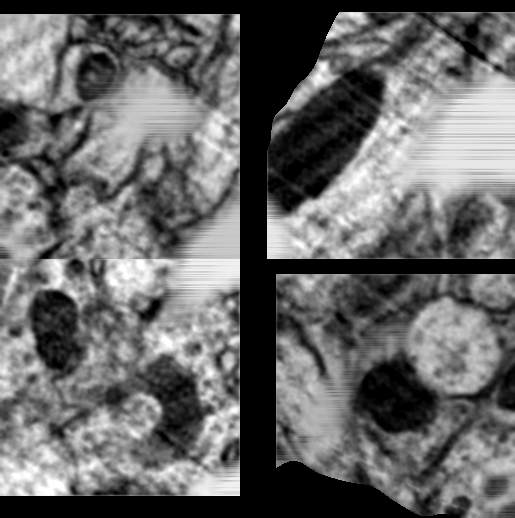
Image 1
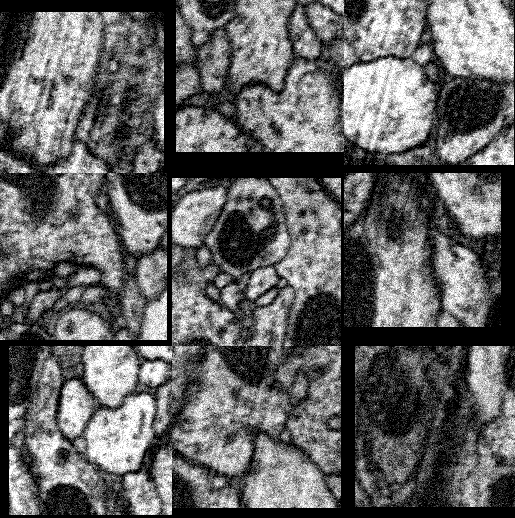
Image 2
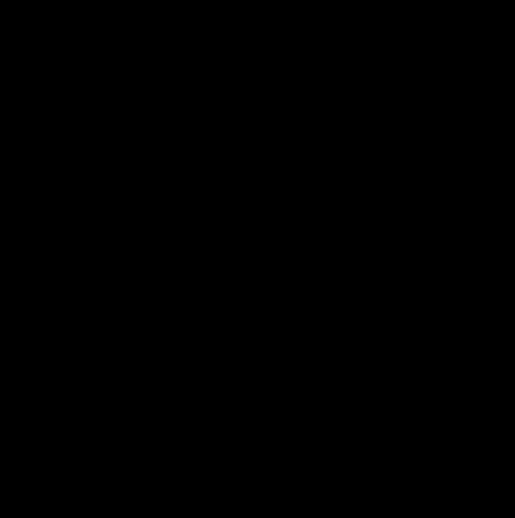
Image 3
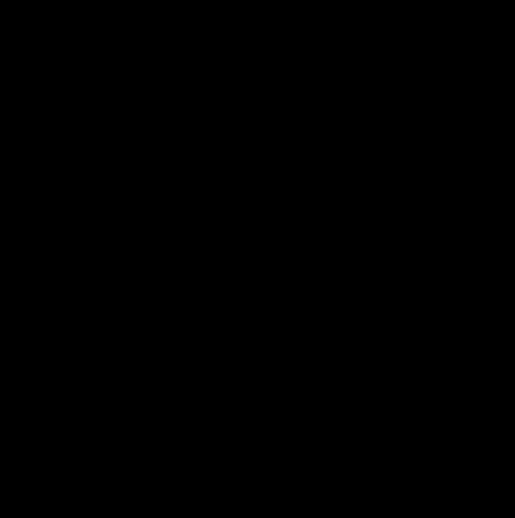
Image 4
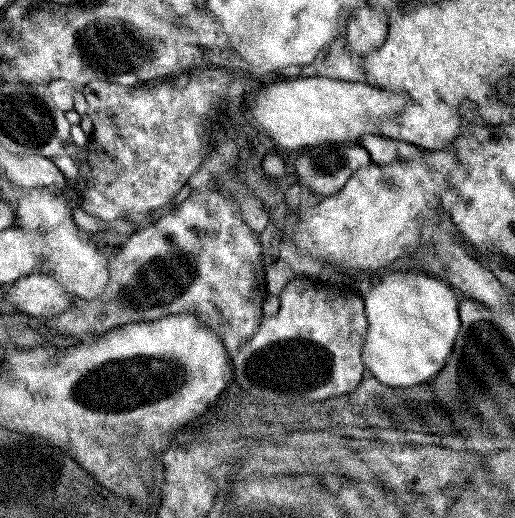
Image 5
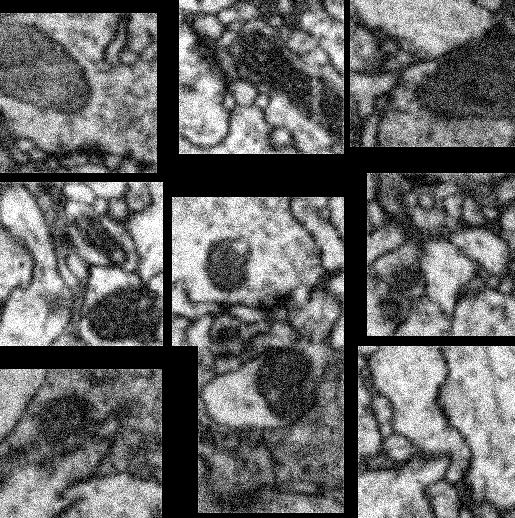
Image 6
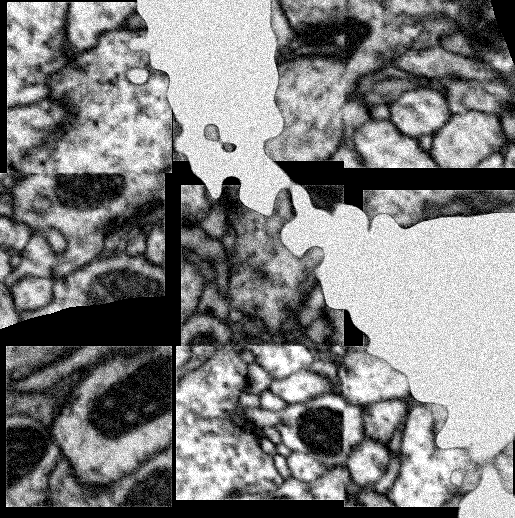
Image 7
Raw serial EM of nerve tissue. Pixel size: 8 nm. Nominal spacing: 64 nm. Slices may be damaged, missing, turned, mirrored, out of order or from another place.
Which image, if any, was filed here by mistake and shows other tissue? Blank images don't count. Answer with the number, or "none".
6

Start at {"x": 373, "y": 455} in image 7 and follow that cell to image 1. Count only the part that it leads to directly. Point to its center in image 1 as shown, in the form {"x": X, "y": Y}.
{"x": 177, "y": 147}

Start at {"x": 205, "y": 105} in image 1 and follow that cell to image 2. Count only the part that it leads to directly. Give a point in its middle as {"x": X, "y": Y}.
{"x": 133, "y": 303}

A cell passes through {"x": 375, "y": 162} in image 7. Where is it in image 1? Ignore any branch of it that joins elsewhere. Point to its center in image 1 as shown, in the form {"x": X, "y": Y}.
{"x": 135, "y": 268}

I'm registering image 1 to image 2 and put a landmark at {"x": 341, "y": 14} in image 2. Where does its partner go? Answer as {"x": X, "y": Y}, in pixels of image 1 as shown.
{"x": 200, "y": 156}

